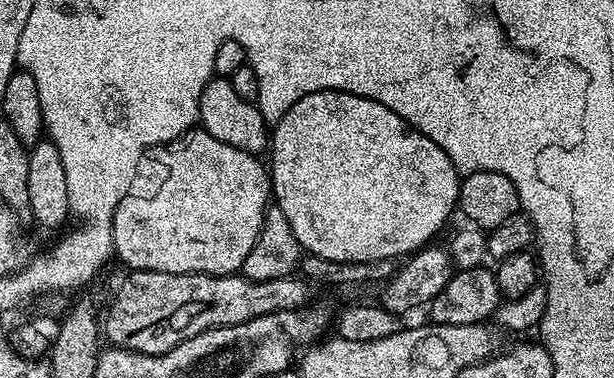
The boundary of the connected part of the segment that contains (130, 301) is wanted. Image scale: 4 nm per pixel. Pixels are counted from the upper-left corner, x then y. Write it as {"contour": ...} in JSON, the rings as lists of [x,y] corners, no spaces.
{"contour":[[[128,271],[125,276],[112,299],[108,316],[103,316],[102,335],[113,347],[143,355],[161,355],[211,327],[238,325],[270,312],[294,311],[311,300],[311,284],[294,275],[262,282],[252,282],[240,273],[175,275]]]}

